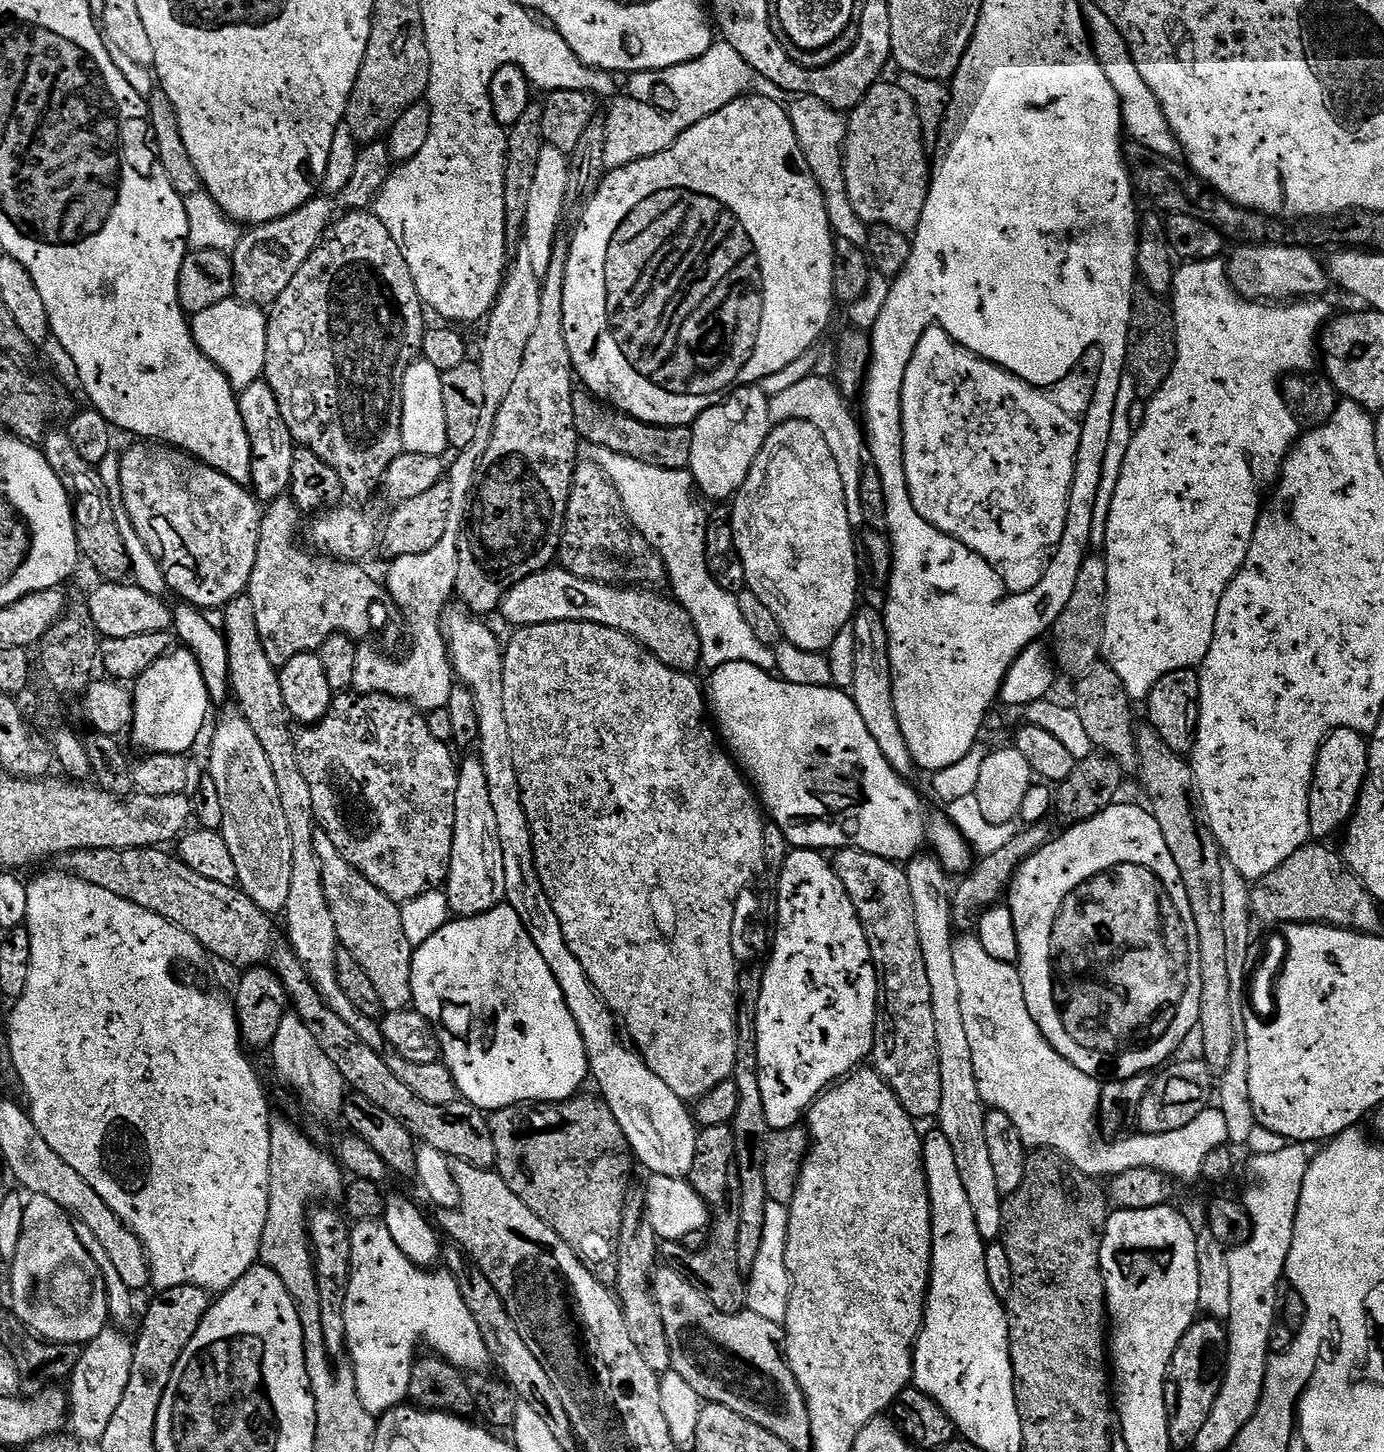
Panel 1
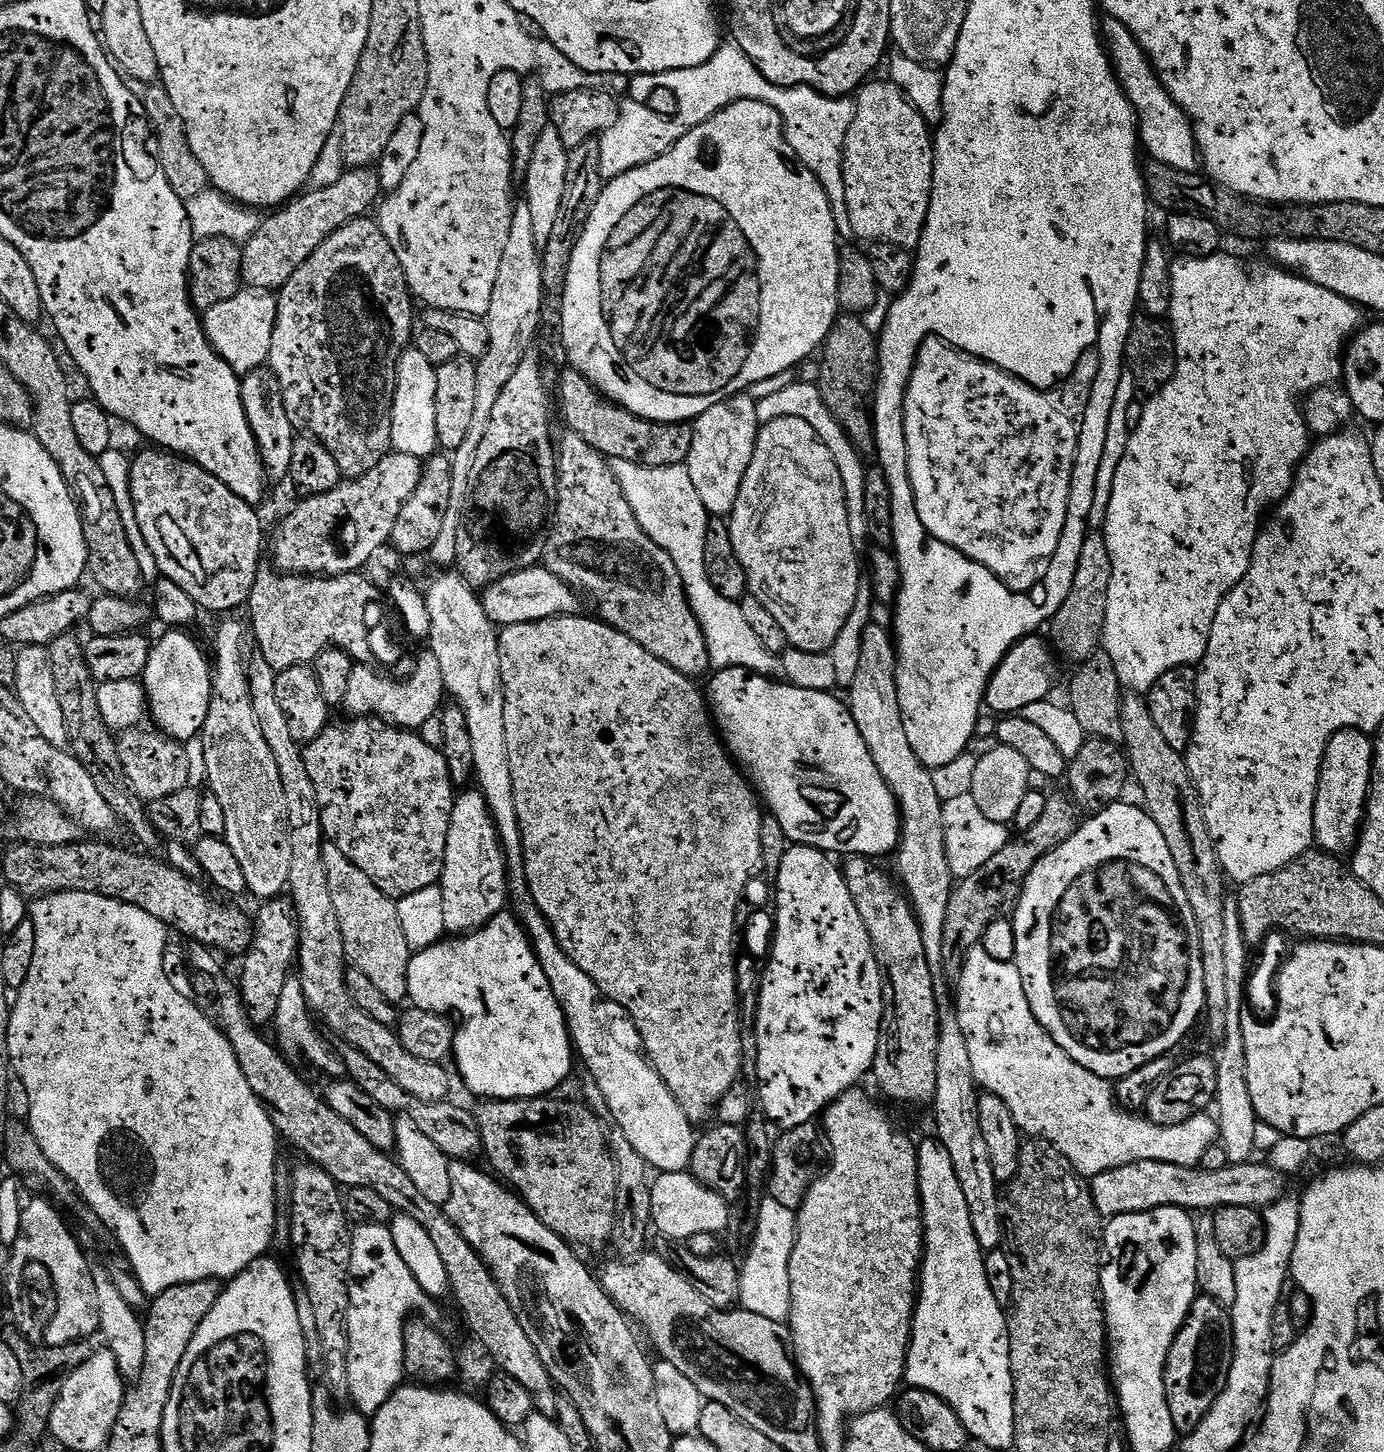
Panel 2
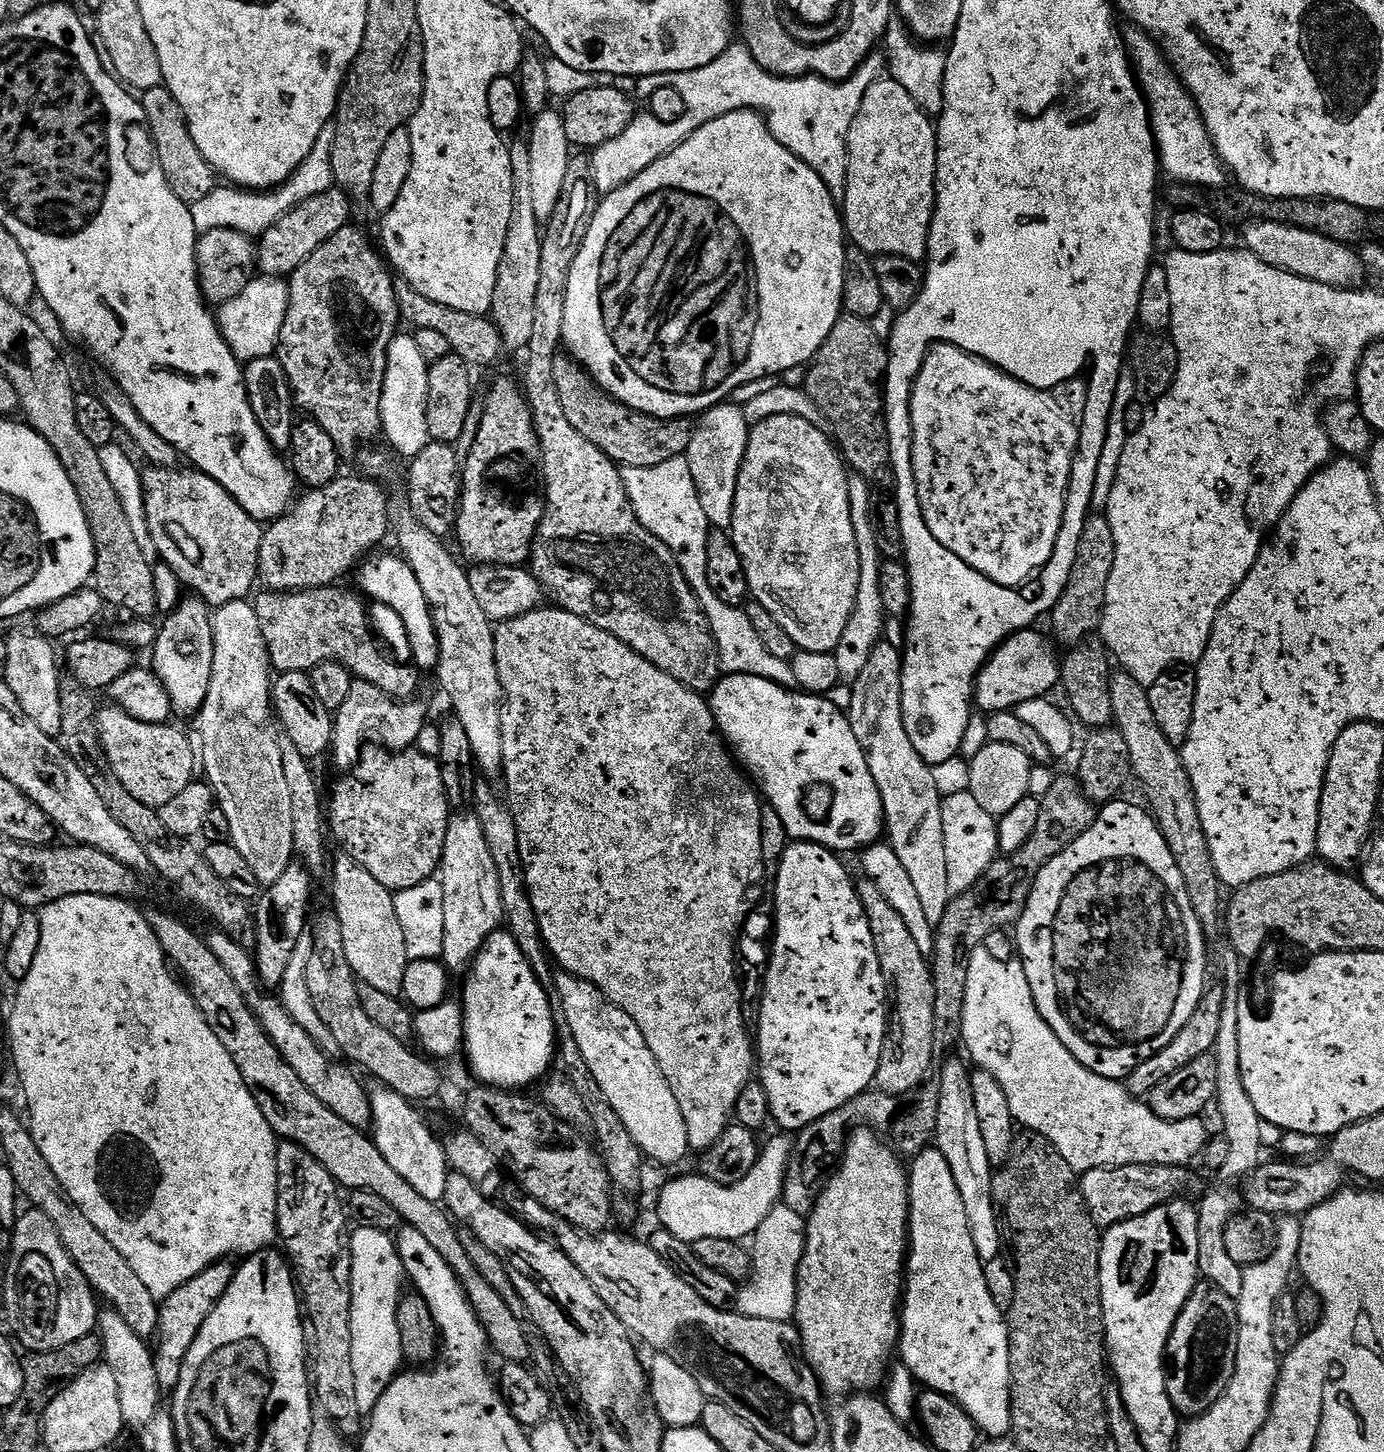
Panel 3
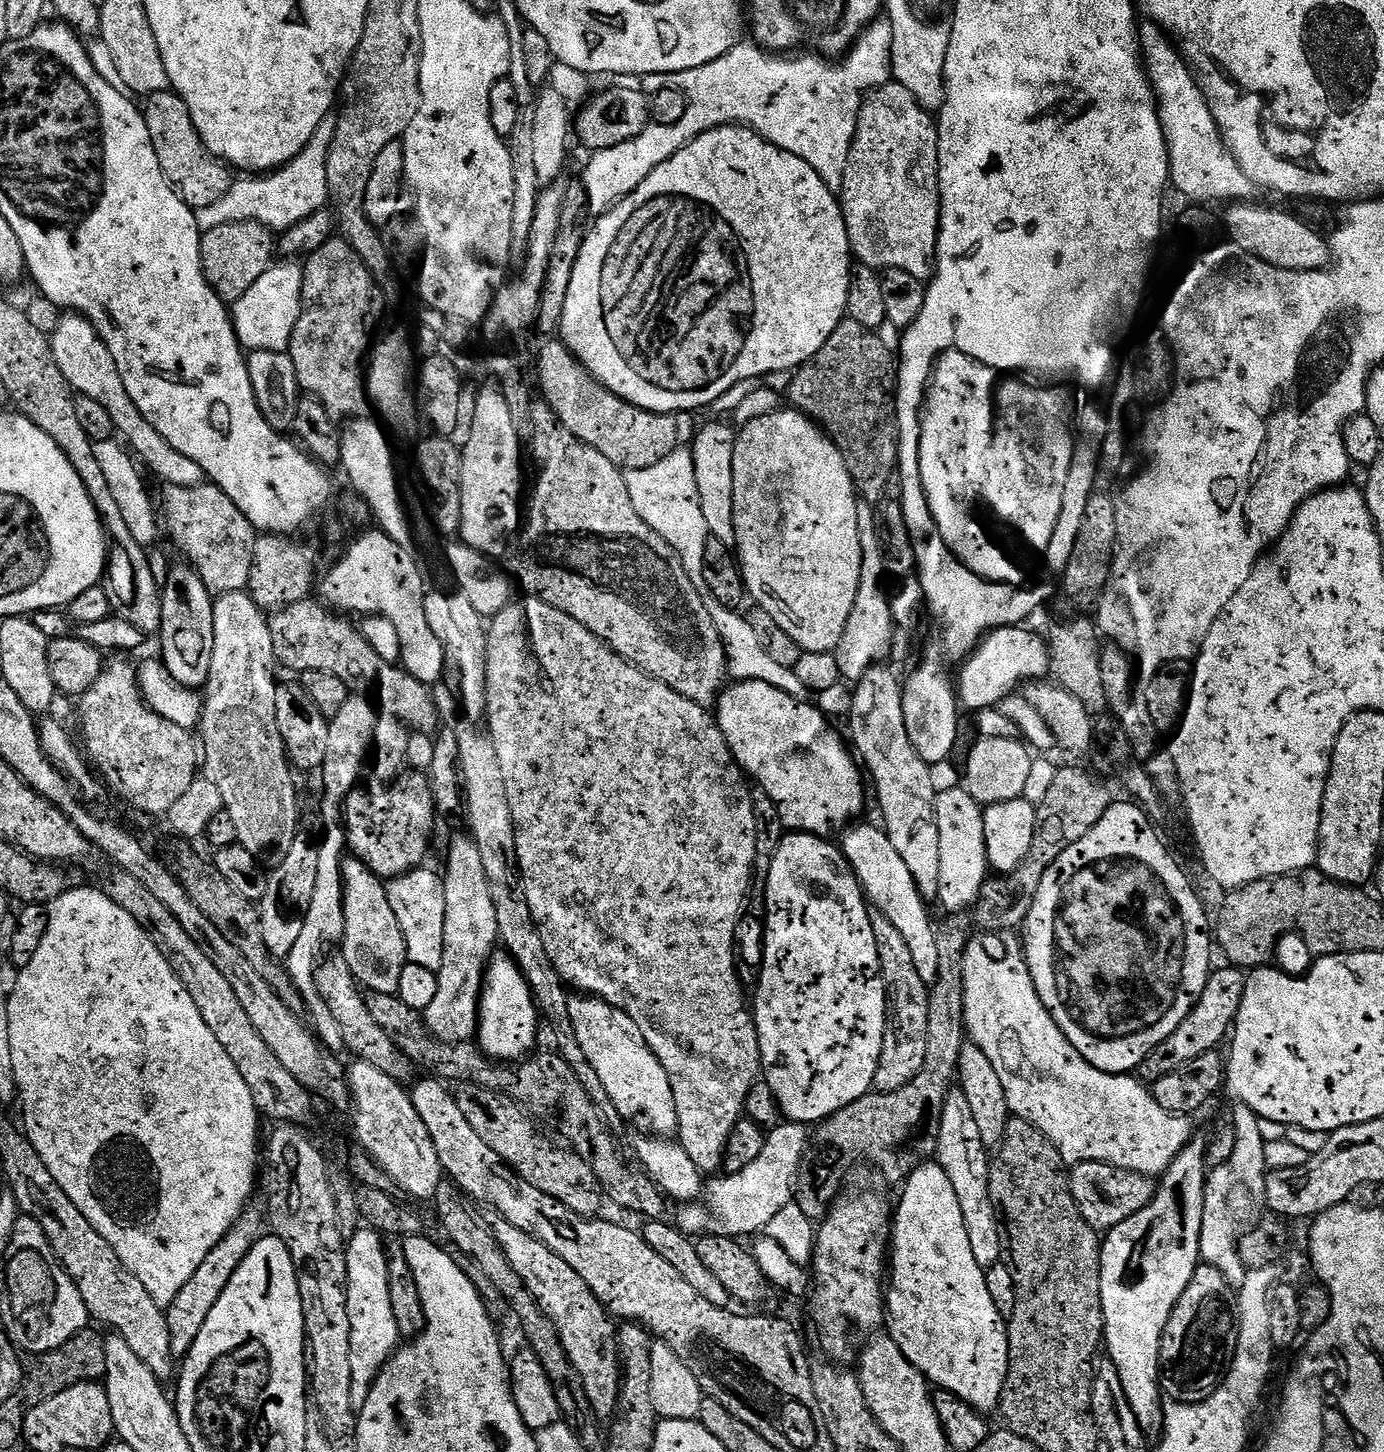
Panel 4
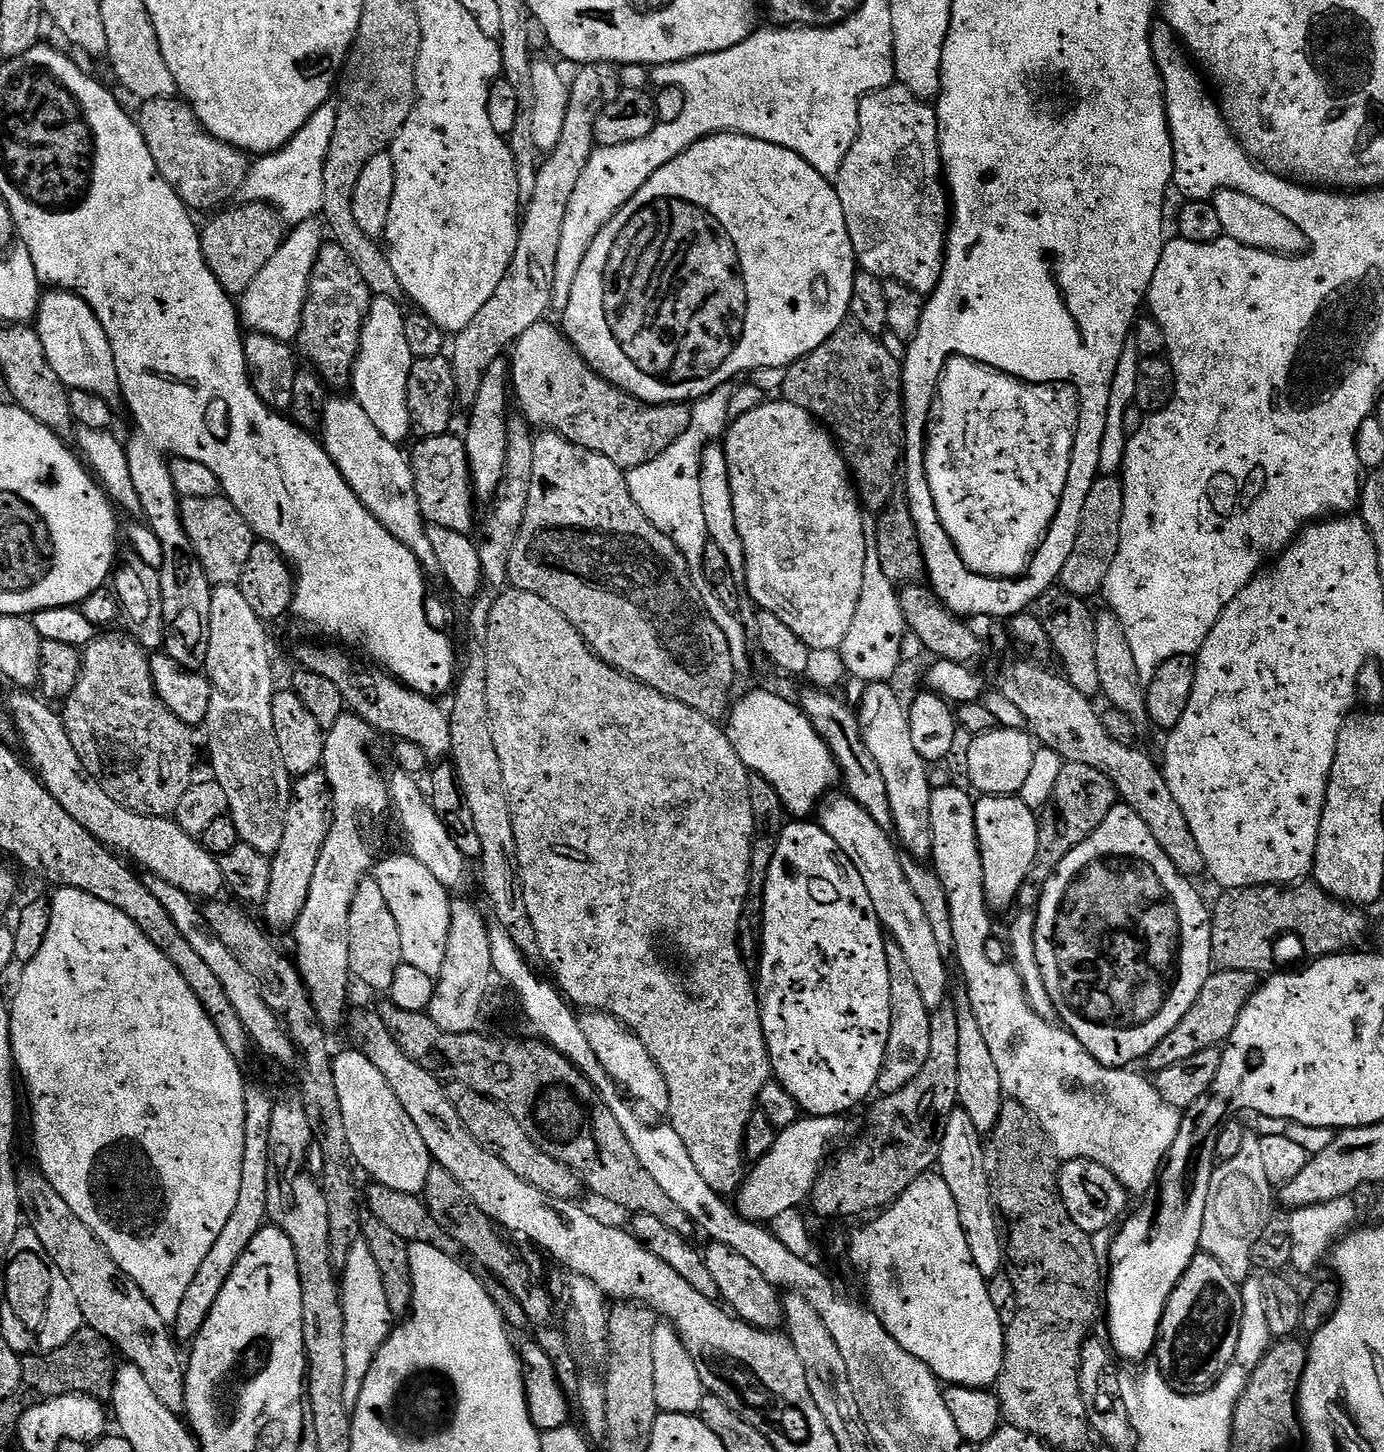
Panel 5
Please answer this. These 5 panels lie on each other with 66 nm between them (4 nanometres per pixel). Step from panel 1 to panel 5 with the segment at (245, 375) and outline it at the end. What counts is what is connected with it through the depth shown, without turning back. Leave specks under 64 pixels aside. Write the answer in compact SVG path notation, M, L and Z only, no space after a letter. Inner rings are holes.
M315 219L295 225L285 235L284 245L278 254L266 262L266 270L262 270L262 274L250 282L238 304L238 315L245 329L285 342L295 341L299 337L304 303L308 297L308 283L326 240L325 233L322 228L320 233L319 227L321 225Z

